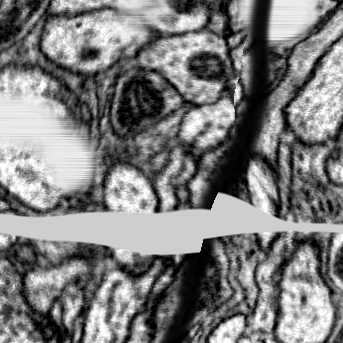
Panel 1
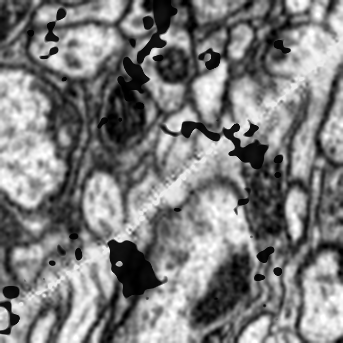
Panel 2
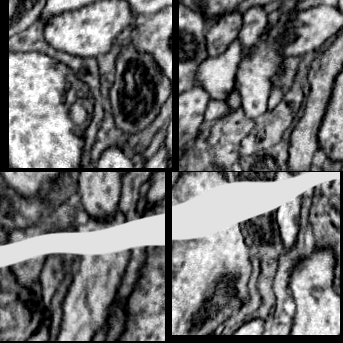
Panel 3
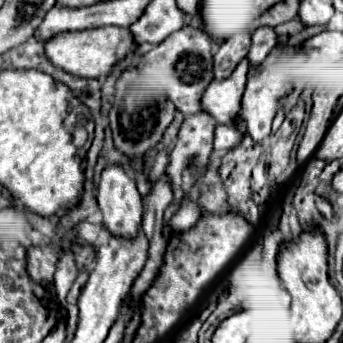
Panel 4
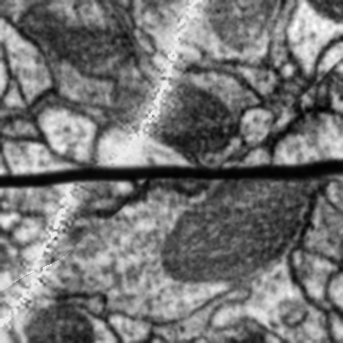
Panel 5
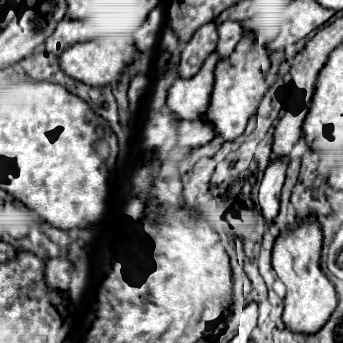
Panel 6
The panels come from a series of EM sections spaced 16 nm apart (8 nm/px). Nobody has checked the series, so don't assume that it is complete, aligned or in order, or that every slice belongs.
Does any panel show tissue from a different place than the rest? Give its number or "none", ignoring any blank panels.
5

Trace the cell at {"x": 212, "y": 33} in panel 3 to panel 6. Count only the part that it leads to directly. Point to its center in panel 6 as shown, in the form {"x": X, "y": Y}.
{"x": 206, "y": 40}

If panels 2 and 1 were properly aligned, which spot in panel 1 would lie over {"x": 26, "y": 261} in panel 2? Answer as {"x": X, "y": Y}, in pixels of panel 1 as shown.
{"x": 44, "y": 288}

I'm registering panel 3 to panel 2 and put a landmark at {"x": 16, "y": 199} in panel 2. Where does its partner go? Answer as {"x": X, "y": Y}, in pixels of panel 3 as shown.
{"x": 13, "y": 179}

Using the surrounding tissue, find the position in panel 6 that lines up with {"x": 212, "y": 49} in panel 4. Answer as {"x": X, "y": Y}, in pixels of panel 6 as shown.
{"x": 179, "y": 45}

